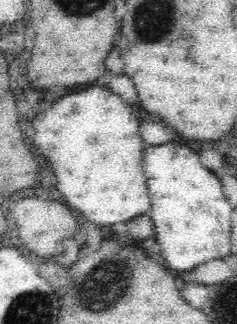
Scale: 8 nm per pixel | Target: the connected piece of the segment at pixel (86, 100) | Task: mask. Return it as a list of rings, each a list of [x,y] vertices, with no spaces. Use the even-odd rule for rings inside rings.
[[[98,85],[74,95],[66,95],[60,101],[56,101],[50,109],[36,115],[32,127],[32,143],[38,147],[42,155],[50,159],[58,179],[62,201],[70,209],[80,211],[90,223],[109,229],[114,223],[127,223],[138,215],[146,215],[151,209],[147,180],[145,173],[142,173],[144,143],[138,135],[140,119],[136,111],[132,111],[132,105],[122,103],[118,95]]]

